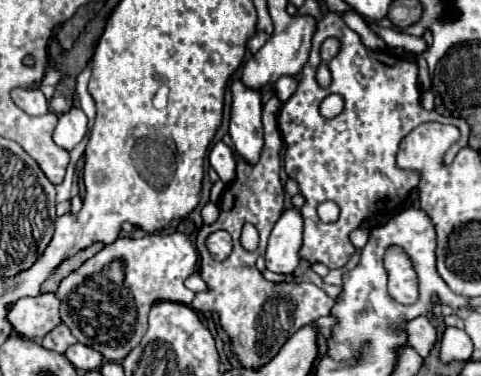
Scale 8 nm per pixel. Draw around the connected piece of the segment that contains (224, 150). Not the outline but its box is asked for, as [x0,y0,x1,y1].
[210,142,236,184]

